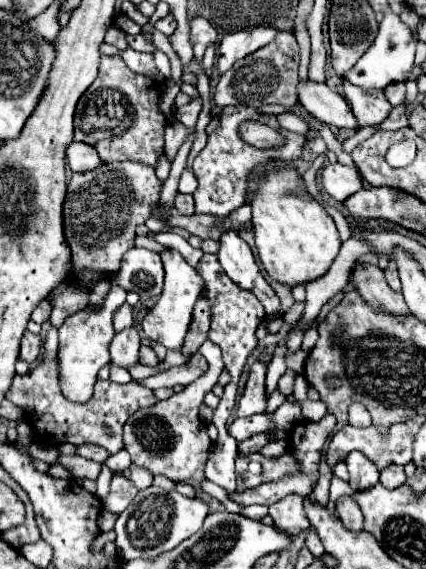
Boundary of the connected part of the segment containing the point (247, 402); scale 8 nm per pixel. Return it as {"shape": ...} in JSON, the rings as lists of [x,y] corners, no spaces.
{"shape":[[[255,361],[251,365],[251,375],[245,385],[245,391],[239,399],[237,413],[239,417],[249,417],[255,413],[263,413],[267,409],[267,389],[265,389],[265,375],[269,363]]]}

